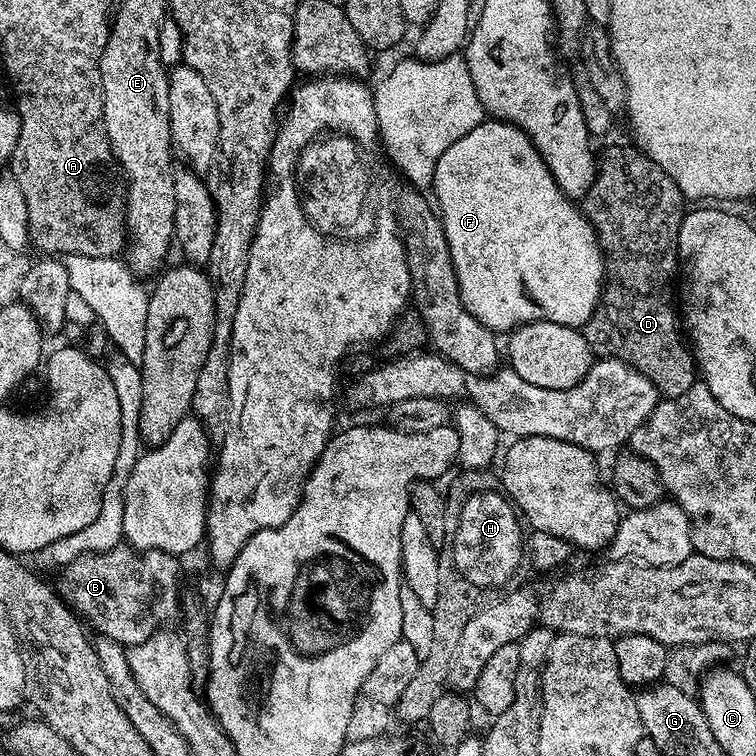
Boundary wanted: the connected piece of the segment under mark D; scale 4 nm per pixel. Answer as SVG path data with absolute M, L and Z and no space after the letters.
M631 147L612 148L599 157L596 177L582 201L582 216L596 232L596 243L604 254L605 271L604 290L596 313L584 323L582 331L597 357L629 364L656 387L661 397L671 398L686 394L690 386L698 383L696 358L682 335L682 328L676 325L678 308L672 305L672 275L678 272L676 236L684 220L686 198L662 166L645 156L639 147Z

